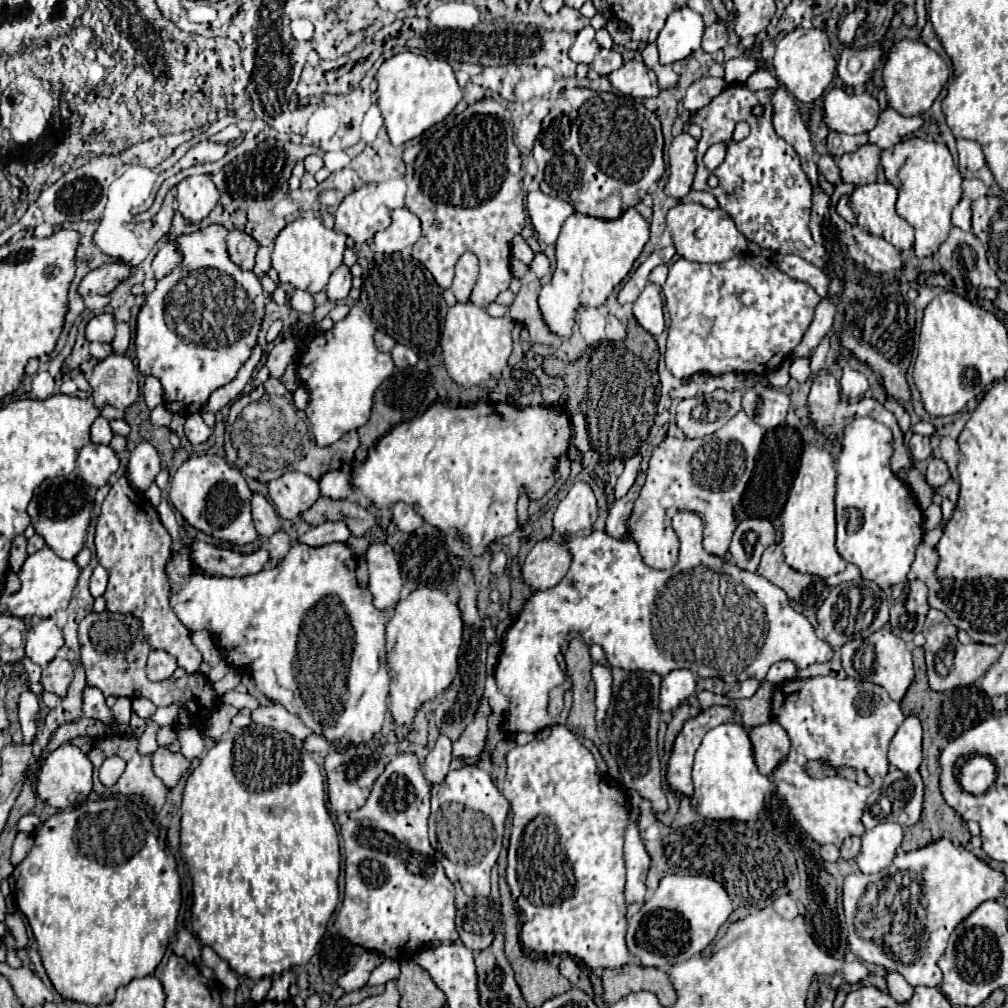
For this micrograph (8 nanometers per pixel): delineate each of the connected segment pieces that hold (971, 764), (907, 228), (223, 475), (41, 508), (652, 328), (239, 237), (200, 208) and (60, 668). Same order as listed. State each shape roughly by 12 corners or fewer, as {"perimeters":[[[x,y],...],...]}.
{"perimeters":[[[988,756],[960,760],[958,784],[984,794],[996,780]],[[890,182],[852,192],[858,224],[910,250],[914,228],[896,214]],[[192,456],[170,502],[214,538],[258,538],[252,492],[220,456]],[[76,474],[28,504],[34,530],[66,560],[84,546],[92,492]],[[648,282],[634,316],[652,336],[664,332],[660,286]],[[246,232],[228,234],[228,254],[242,270],[254,268],[258,242]],[[208,174],[178,182],[178,210],[206,218],[220,198]],[[54,658],[42,670],[44,690],[64,696],[72,664]]]}

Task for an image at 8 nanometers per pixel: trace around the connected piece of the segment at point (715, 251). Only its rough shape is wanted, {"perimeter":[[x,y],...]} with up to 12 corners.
{"perimeter":[[680,202],[666,224],[678,256],[724,262],[748,240],[720,208]]}

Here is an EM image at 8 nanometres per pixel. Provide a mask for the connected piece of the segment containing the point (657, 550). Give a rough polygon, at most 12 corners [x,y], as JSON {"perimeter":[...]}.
{"perimeter":[[740,410],[666,438],[630,516],[644,562],[678,560],[670,518],[704,522],[724,558],[764,430]]}

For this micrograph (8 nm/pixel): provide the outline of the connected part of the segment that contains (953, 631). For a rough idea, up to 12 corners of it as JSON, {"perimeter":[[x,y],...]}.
{"perimeter":[[936,608],[924,622],[932,690],[968,686],[998,658],[988,644],[962,644]]}

